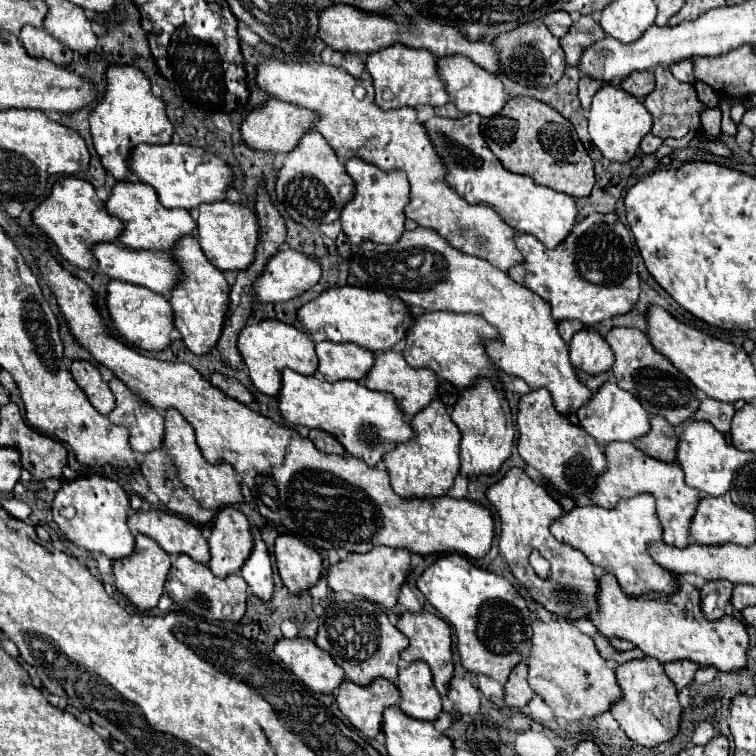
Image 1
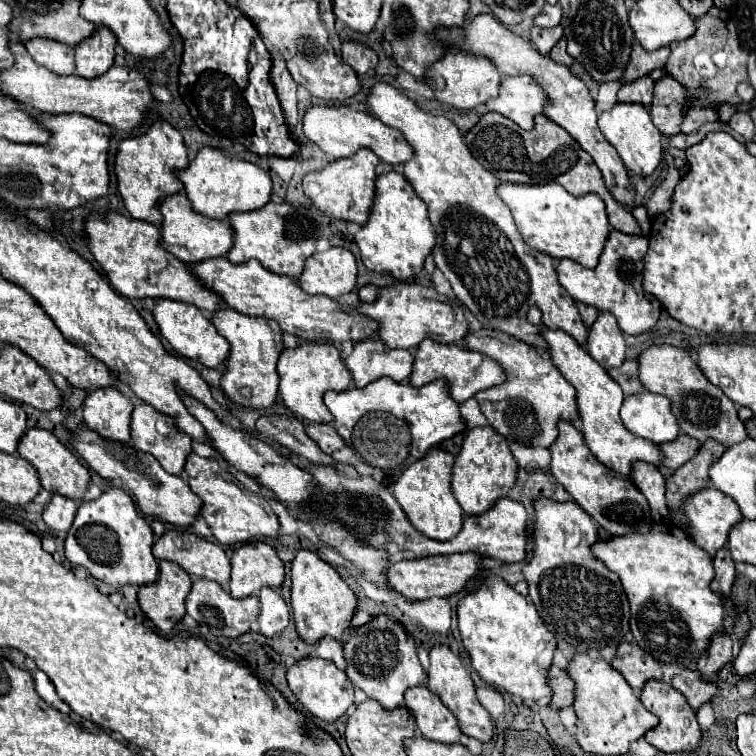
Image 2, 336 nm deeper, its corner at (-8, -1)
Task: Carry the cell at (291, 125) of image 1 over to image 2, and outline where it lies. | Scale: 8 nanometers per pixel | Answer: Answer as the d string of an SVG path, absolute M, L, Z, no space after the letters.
M310 107L304 115L304 133L310 141L314 141L322 151L334 155L336 159L340 157L352 157L358 149L366 147L374 151L384 163L388 165L402 165L414 157L412 145L404 139L404 135L394 129L384 125L378 117L372 117L366 111L354 111L350 107Z

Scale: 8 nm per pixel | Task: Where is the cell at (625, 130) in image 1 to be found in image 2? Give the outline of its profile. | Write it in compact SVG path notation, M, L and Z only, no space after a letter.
M616 103L610 111L600 115L598 125L600 125L602 135L608 139L608 143L612 143L616 147L624 165L632 173L636 173L640 177L648 177L654 173L654 169L662 161L662 133L652 123L650 113L644 105L640 105L640 103Z

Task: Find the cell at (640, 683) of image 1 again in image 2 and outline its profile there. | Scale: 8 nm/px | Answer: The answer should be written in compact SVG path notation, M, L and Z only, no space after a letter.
M648 681L648 685L642 689L640 697L642 697L642 703L646 705L646 709L660 717L660 725L646 733L646 741L650 745L654 745L658 751L664 751L664 753L680 753L680 751L698 749L702 731L696 721L696 713L692 711L692 707L688 705L688 701L684 699L682 693L678 693L672 685L666 685L662 681Z

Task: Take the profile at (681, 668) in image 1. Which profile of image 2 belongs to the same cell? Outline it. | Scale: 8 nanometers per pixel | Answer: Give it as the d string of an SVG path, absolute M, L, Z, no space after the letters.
M684 669L680 675L676 675L672 679L672 685L688 699L688 703L694 711L698 711L704 703L708 703L718 691L714 683L700 681L700 675L690 669Z

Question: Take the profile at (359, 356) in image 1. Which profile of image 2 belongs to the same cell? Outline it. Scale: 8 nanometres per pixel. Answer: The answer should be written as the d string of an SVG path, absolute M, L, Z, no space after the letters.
M380 339L354 343L354 351L344 359L354 377L354 387L364 387L380 377L406 381L412 373L414 355L406 349L390 349Z

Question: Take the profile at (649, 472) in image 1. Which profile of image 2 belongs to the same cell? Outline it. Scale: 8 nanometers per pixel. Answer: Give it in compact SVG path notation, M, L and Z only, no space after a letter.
M712 487L688 497L684 501L684 513L692 523L692 529L688 529L692 541L712 557L728 543L732 525L744 519L736 501Z

